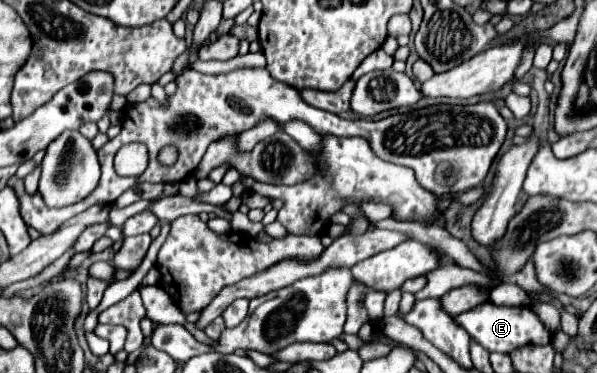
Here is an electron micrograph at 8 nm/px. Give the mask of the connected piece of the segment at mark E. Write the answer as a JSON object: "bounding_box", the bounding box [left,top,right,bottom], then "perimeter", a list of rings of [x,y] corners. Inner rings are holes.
{"bounding_box":[453,302,551,354],"perimeter":[[[483,302],[477,308],[471,308],[469,312],[463,312],[453,318],[477,344],[481,344],[489,352],[503,352],[509,354],[515,348],[521,348],[525,344],[549,344],[551,332],[541,324],[537,314],[529,308],[507,308],[507,306],[495,306],[491,302]]]}

